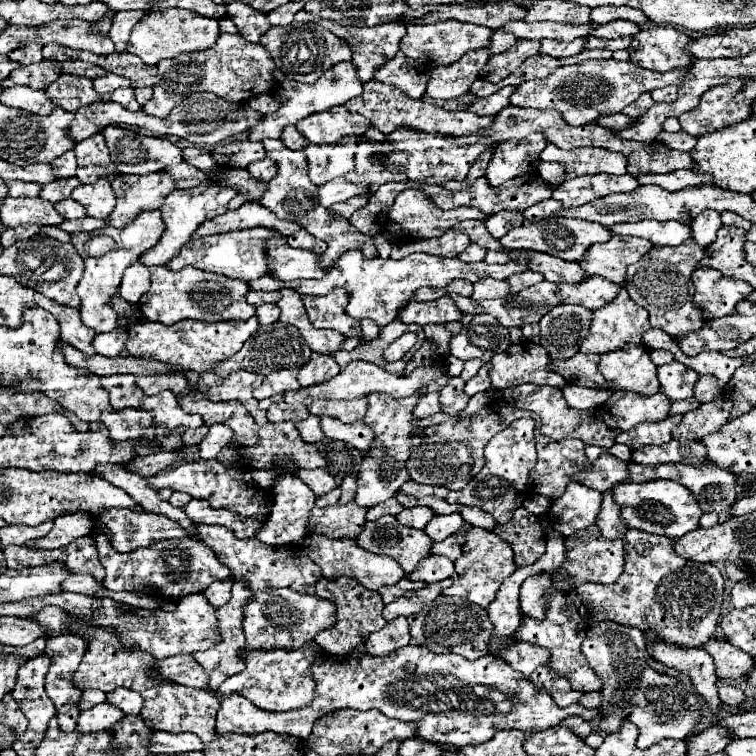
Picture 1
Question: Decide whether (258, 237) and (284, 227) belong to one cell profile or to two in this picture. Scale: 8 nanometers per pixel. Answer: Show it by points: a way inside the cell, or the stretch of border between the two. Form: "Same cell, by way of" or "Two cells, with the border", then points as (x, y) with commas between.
Two cells, with the border (193, 238), (202, 238), (254, 227), (277, 229), (280, 237)

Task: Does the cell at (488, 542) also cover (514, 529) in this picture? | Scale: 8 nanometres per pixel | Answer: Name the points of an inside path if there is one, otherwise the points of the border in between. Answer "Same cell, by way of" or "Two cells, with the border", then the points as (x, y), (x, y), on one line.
Two cells, with the border (492, 531), (500, 539), (510, 544), (514, 563), (517, 567)

